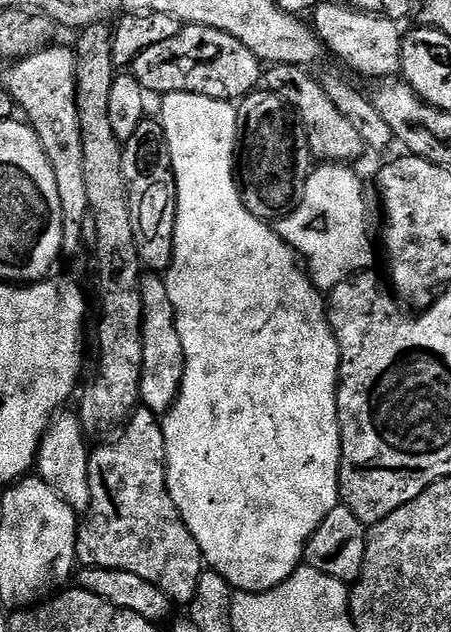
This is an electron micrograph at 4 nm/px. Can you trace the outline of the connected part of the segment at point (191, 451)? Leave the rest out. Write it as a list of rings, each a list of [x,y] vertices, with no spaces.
[[[167,92],[160,97],[159,122],[165,131],[167,146],[177,183],[177,217],[173,239],[173,260],[163,279],[171,306],[177,315],[179,338],[183,342],[185,373],[177,401],[161,420],[165,439],[165,473],[171,502],[179,510],[187,530],[195,538],[204,563],[218,572],[237,592],[266,592],[279,586],[295,569],[302,567],[305,547],[319,530],[319,522],[339,506],[339,466],[341,465],[341,431],[337,417],[337,381],[341,378],[339,342],[329,325],[329,314],[322,293],[309,279],[292,248],[277,235],[266,221],[255,218],[241,200],[235,179],[235,153],[239,147],[237,109],[230,101],[196,96],[186,92]]]

